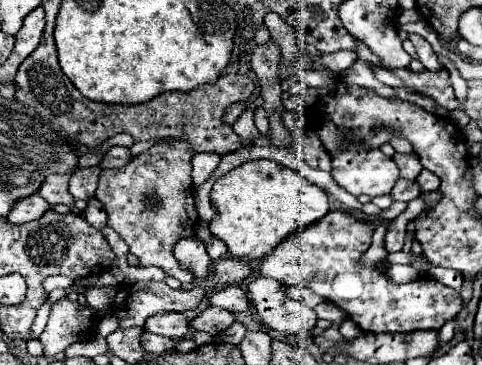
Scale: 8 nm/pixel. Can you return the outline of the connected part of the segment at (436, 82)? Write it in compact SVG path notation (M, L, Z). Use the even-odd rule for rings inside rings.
M399 68L393 70L407 86L435 98L441 106L447 106L449 110L457 108L455 102L455 94L451 90L451 80L449 80L449 72L441 70L441 72L423 72L423 74L413 74L407 68Z

